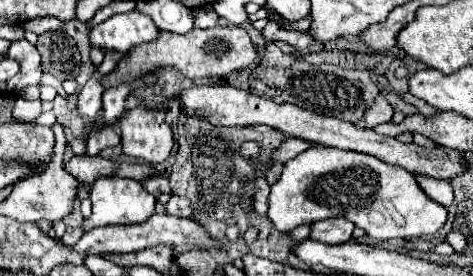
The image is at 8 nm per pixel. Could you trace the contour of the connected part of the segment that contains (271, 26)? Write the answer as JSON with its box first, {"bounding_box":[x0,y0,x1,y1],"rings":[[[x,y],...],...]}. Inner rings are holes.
{"bounding_box":[263,22,305,46],"rings":[[[269,22],[263,30],[263,38],[267,42],[275,42],[275,40],[283,40],[291,46],[295,46],[299,42],[301,36],[305,36],[303,30],[291,30],[291,28],[285,28],[281,22]]]}

